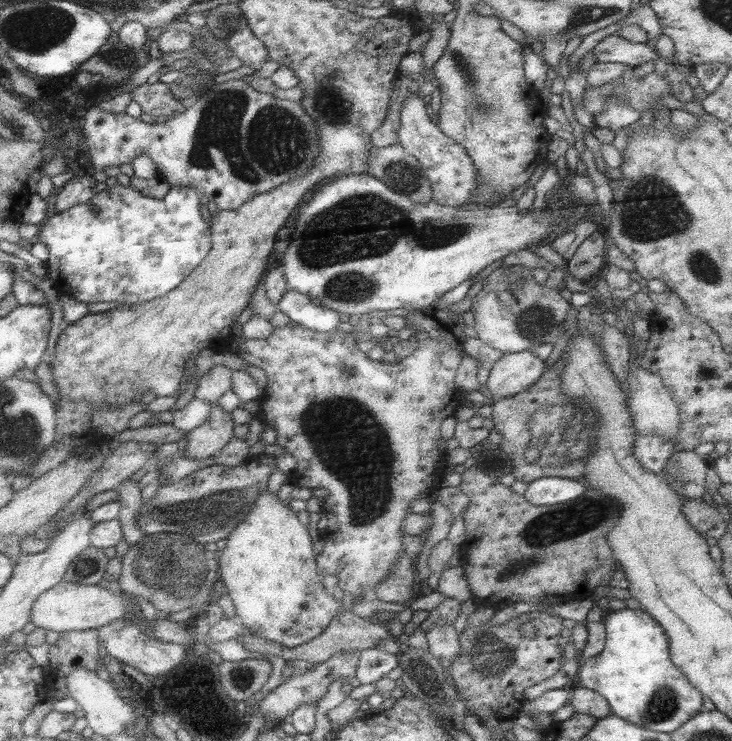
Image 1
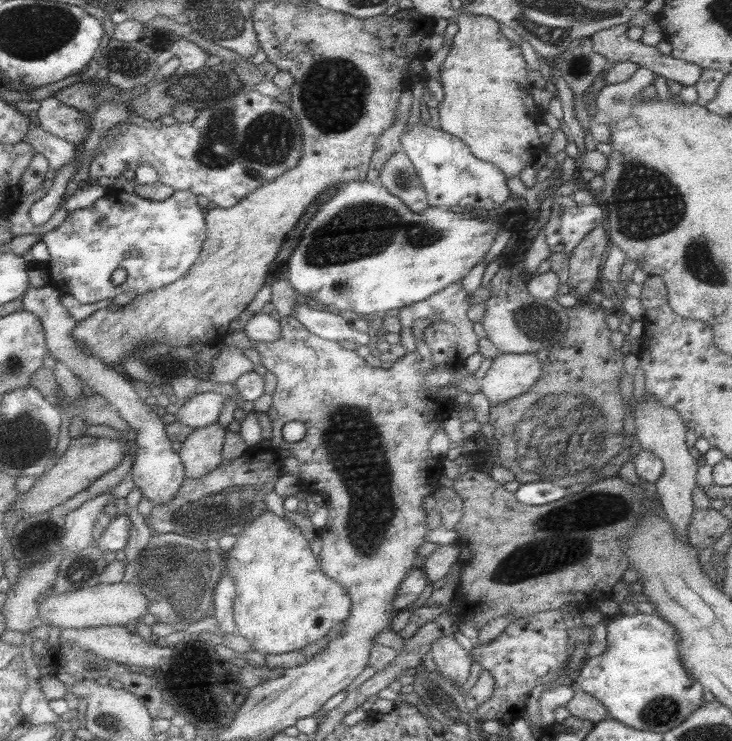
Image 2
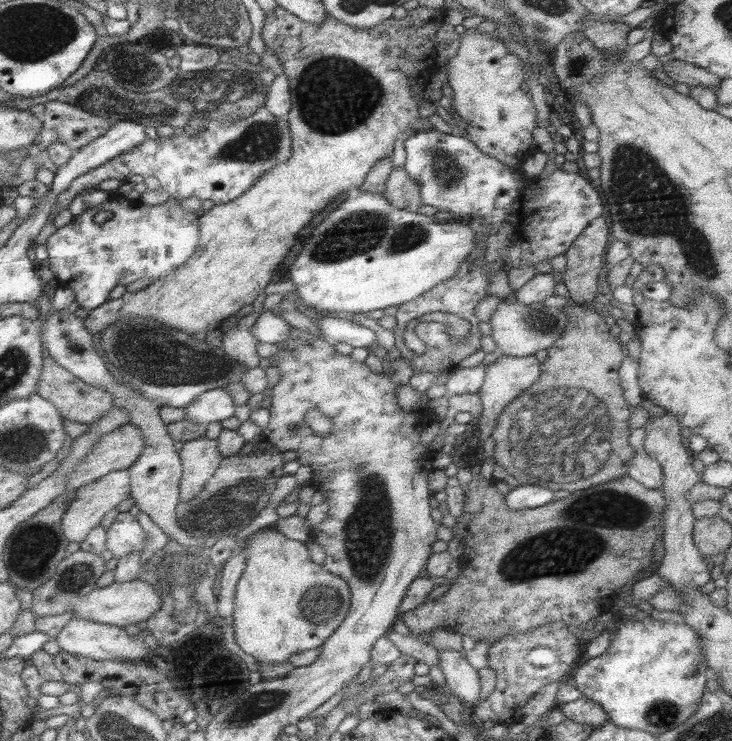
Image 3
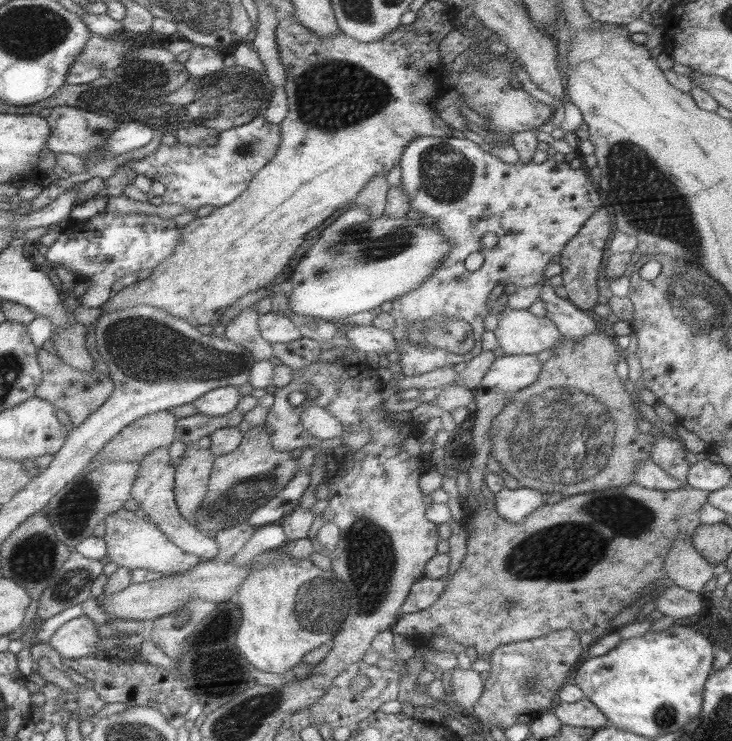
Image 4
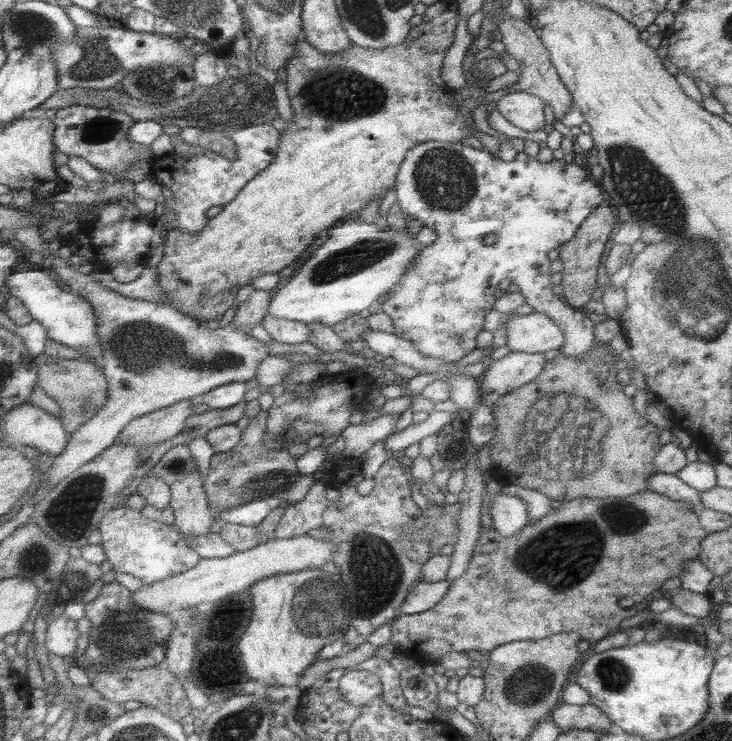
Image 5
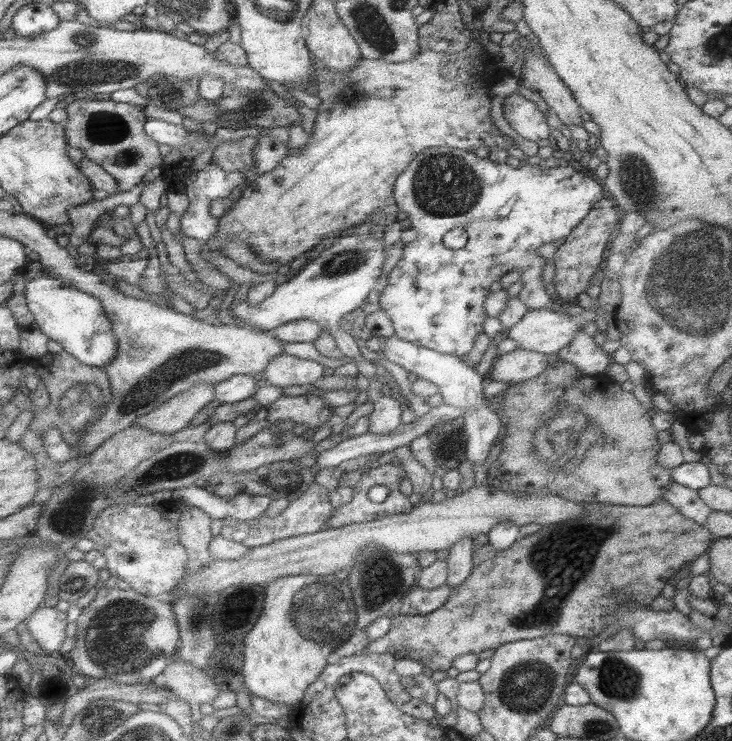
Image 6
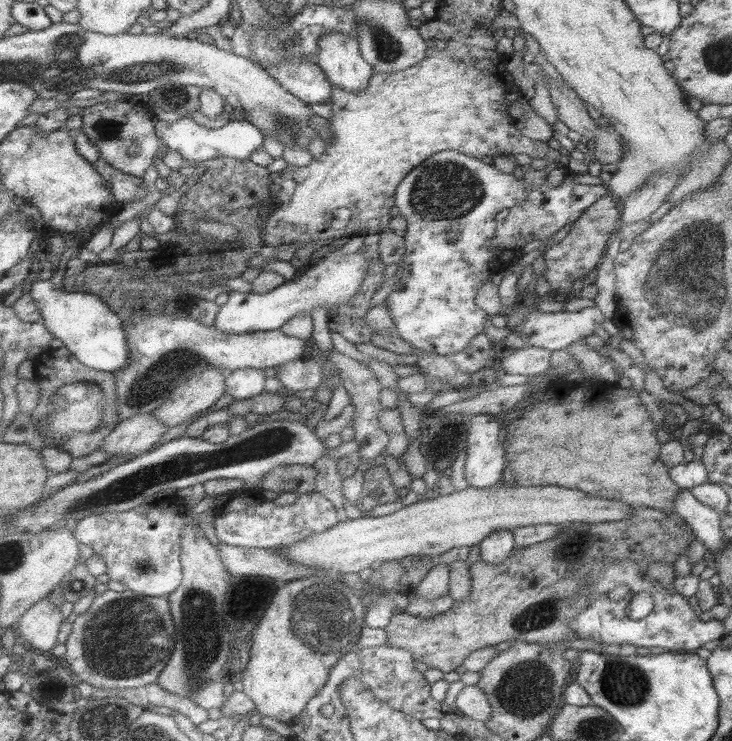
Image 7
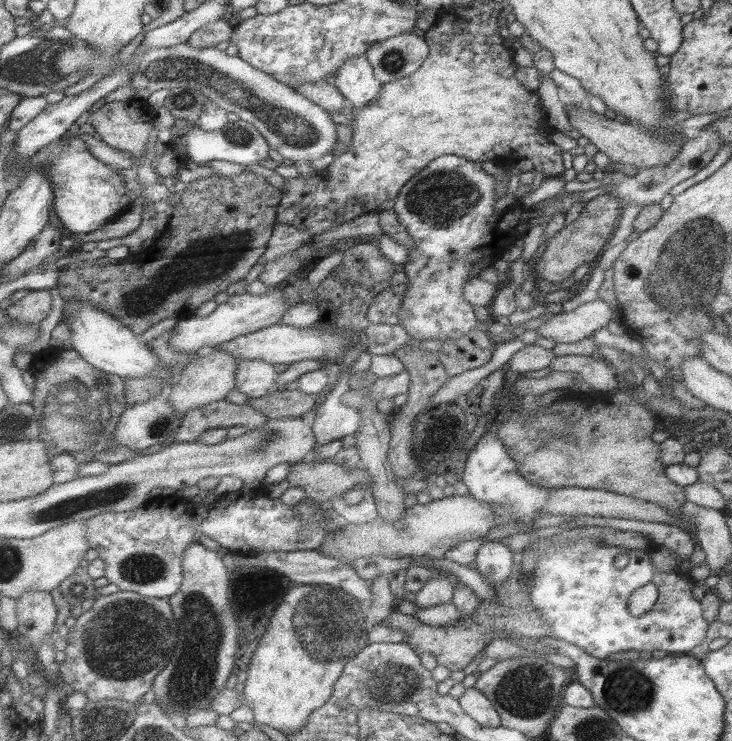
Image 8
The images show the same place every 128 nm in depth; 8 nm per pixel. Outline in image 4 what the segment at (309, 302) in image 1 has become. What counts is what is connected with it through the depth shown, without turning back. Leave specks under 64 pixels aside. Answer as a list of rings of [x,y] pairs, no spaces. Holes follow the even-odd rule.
[[[348,326],[341,334],[350,339],[350,344],[357,352],[390,353],[397,352],[396,339],[390,331],[384,331],[374,326]]]

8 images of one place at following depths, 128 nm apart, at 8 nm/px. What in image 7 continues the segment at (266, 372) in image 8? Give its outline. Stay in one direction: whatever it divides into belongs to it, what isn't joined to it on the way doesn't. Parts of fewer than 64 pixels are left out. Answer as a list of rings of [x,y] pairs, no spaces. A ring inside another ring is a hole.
[[[244,367],[233,370],[226,376],[226,390],[223,394],[231,395],[238,400],[256,396],[265,391],[266,379],[264,369]]]

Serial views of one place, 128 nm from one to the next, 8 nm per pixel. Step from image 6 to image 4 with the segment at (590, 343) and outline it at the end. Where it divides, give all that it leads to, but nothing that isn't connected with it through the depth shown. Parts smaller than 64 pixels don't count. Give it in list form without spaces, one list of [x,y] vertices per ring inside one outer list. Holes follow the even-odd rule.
[[[420,136],[420,138],[411,140],[401,155],[400,163],[402,167],[401,186],[405,191],[411,210],[417,210],[424,214],[424,217],[433,218],[434,228],[444,239],[447,239],[445,242],[449,245],[449,252],[436,267],[436,271],[426,278],[420,287],[396,297],[393,308],[390,310],[389,314],[395,321],[394,329],[390,332],[396,339],[397,352],[400,353],[398,361],[405,375],[413,377],[446,365],[455,365],[459,362],[468,363],[478,356],[483,351],[484,320],[488,314],[492,313],[488,296],[498,284],[515,284],[517,287],[524,286],[524,288],[530,284],[542,284],[542,293],[540,293],[539,299],[546,306],[546,317],[554,322],[561,336],[580,340],[580,338],[596,332],[596,322],[594,322],[592,313],[582,311],[568,299],[558,296],[554,291],[555,287],[551,286],[544,276],[544,268],[550,264],[551,259],[555,255],[561,254],[566,244],[574,239],[575,235],[578,235],[586,220],[602,208],[598,185],[582,168],[573,170],[570,168],[570,163],[556,161],[552,156],[541,164],[534,161],[508,164],[466,137],[450,136]],[[488,232],[496,232],[498,235],[498,244],[490,249],[485,248],[480,242],[484,234]],[[474,252],[483,255],[485,263],[478,270],[470,272],[464,267],[464,262]],[[435,315],[456,317],[470,324],[474,330],[474,348],[466,354],[450,353],[444,360],[434,360],[434,350],[422,350],[422,346],[412,346],[412,343],[406,339],[406,332],[415,323],[422,324],[423,321]]]

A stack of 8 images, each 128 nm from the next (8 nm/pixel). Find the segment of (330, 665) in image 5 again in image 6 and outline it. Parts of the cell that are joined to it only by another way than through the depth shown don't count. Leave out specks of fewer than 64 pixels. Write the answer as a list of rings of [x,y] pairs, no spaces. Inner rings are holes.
[[[664,499],[656,500],[652,504],[642,506],[628,506],[617,505],[608,503],[596,503],[596,502],[580,502],[584,505],[584,511],[586,516],[582,516],[580,520],[580,526],[576,530],[576,520],[578,518],[572,518],[572,520],[562,520],[562,522],[554,524],[544,524],[542,528],[534,534],[520,537],[513,546],[506,548],[506,550],[494,550],[490,544],[484,544],[478,546],[474,550],[473,554],[473,569],[470,576],[466,578],[462,583],[454,586],[450,598],[442,604],[438,610],[430,612],[430,614],[422,614],[416,616],[410,616],[400,613],[393,616],[391,620],[390,630],[382,636],[377,638],[368,644],[367,648],[362,650],[360,654],[393,654],[397,659],[407,658],[418,661],[424,667],[430,668],[432,671],[447,671],[453,666],[453,661],[458,659],[458,656],[465,656],[466,654],[480,655],[481,652],[489,649],[498,649],[499,646],[508,642],[514,642],[517,640],[537,639],[549,634],[564,634],[568,636],[574,636],[580,642],[588,642],[593,638],[596,638],[602,630],[607,628],[610,624],[610,617],[618,611],[618,607],[626,601],[638,601],[640,604],[648,605],[652,603],[654,598],[661,594],[662,588],[670,579],[671,576],[676,574],[680,568],[686,566],[690,562],[694,562],[699,556],[705,554],[711,543],[716,538],[708,528],[705,528],[686,518],[677,508],[674,508],[672,504]]]

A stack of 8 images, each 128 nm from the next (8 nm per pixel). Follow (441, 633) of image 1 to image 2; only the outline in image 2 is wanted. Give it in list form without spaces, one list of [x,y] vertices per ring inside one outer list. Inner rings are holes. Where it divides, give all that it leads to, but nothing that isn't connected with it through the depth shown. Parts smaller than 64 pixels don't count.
[[[452,635],[442,636],[433,642],[431,652],[441,676],[452,681],[456,687],[462,688],[470,676],[473,663],[470,654],[467,654]]]

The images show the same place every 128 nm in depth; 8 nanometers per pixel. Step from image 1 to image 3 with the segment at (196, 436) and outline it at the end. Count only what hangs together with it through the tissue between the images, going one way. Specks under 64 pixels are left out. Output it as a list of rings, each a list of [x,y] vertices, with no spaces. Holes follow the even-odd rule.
[[[206,435],[184,443],[179,454],[183,470],[182,480],[180,481],[180,500],[182,502],[188,502],[188,500],[196,498],[199,492],[202,492],[206,481],[218,470],[223,460],[221,455],[220,450],[218,450],[218,440],[210,440]]]

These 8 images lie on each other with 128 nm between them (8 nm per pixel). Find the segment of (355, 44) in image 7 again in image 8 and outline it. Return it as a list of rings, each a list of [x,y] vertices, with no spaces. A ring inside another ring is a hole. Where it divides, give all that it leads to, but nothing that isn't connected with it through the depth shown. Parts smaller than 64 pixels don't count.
[[[365,54],[346,60],[331,80],[356,108],[364,108],[366,104],[376,100],[382,88],[382,83],[376,78],[373,66]]]

